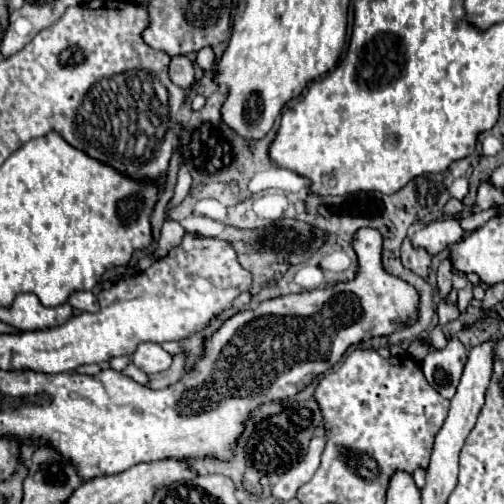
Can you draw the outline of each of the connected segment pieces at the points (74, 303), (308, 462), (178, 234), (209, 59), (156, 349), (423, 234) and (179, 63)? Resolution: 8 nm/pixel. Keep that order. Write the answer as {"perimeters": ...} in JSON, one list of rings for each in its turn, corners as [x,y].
{"perimeters":[[[[72,292],[70,298],[68,298],[68,304],[80,312],[96,312],[98,310],[98,302],[96,302],[96,296],[94,292]]],[[[322,428],[316,436],[310,441],[308,454],[304,456],[302,464],[298,464],[298,468],[290,468],[290,472],[284,472],[278,482],[272,486],[272,496],[276,500],[292,500],[296,498],[298,490],[302,484],[306,484],[310,480],[310,476],[314,476],[316,468],[319,467],[322,450],[326,444],[326,428]]],[[[166,220],[162,226],[162,236],[160,236],[160,242],[158,242],[154,256],[158,260],[164,258],[172,248],[176,248],[182,242],[182,236],[184,236],[184,228],[174,220]]],[[[202,48],[196,56],[196,64],[202,68],[202,70],[212,70],[214,68],[214,52],[212,48]]],[[[142,342],[132,356],[132,362],[146,374],[156,374],[172,364],[172,354],[168,354],[156,342]]],[[[452,216],[452,218],[430,222],[426,228],[414,232],[412,244],[422,246],[422,248],[430,250],[432,254],[438,254],[438,252],[446,250],[450,244],[454,244],[454,240],[460,240],[464,234],[466,232],[460,226],[460,218]]],[[[174,56],[168,72],[170,72],[170,80],[184,90],[188,90],[194,82],[194,64],[188,56]]]]}

